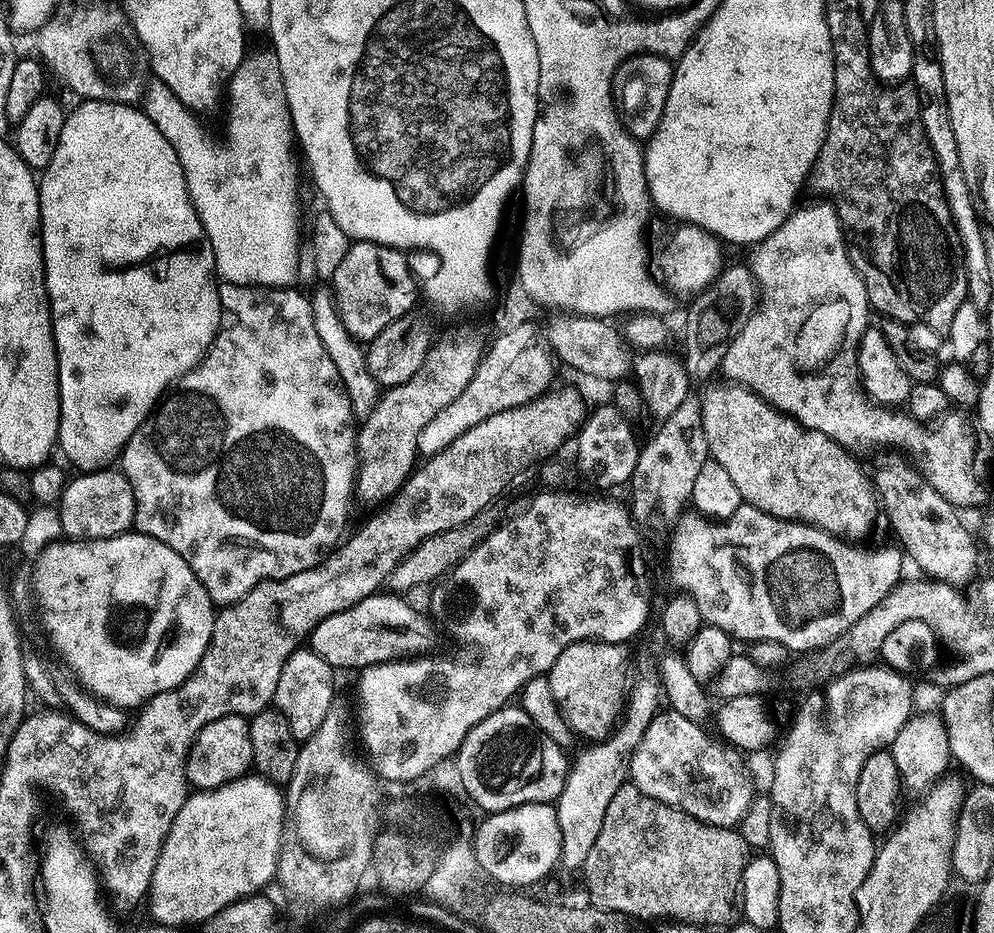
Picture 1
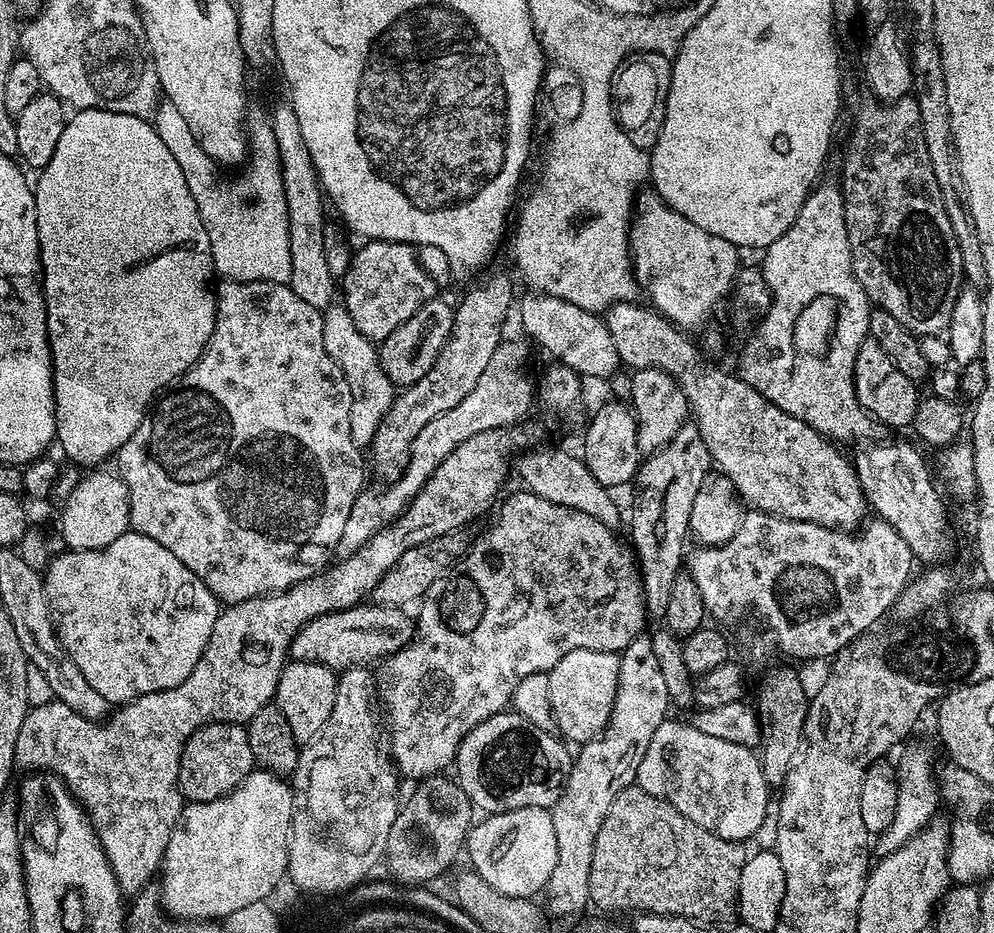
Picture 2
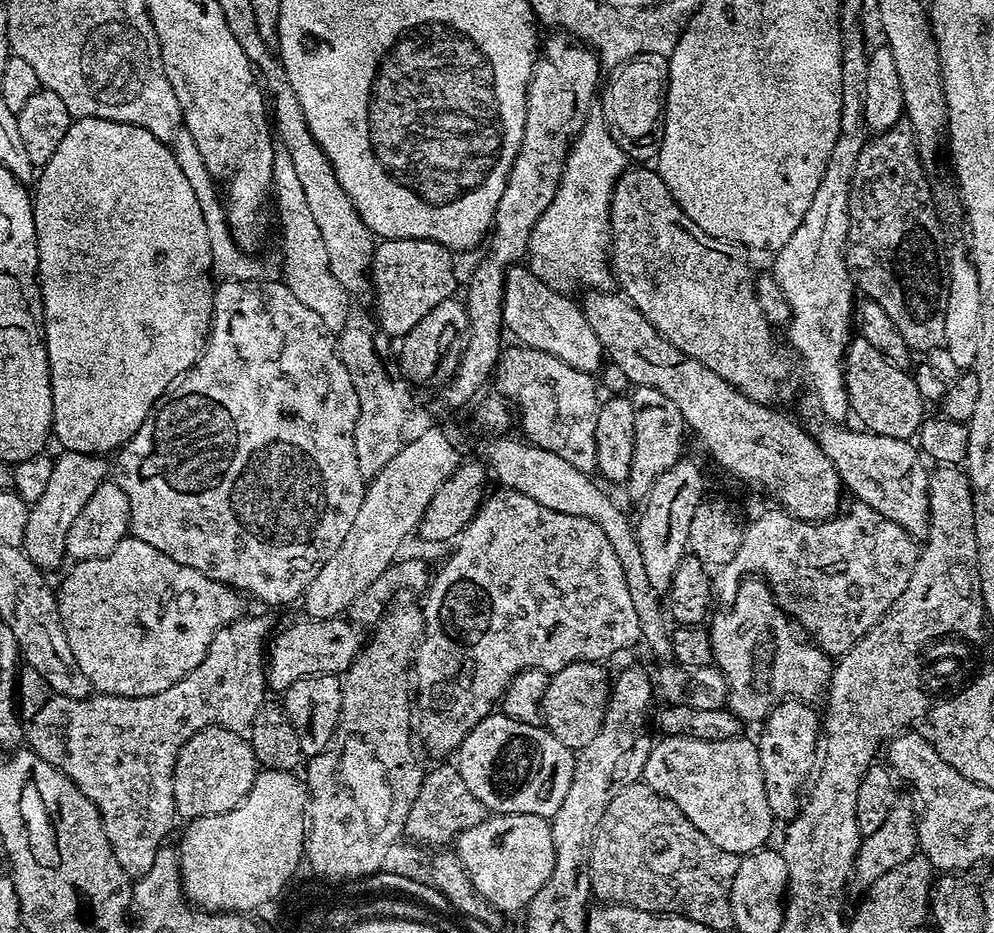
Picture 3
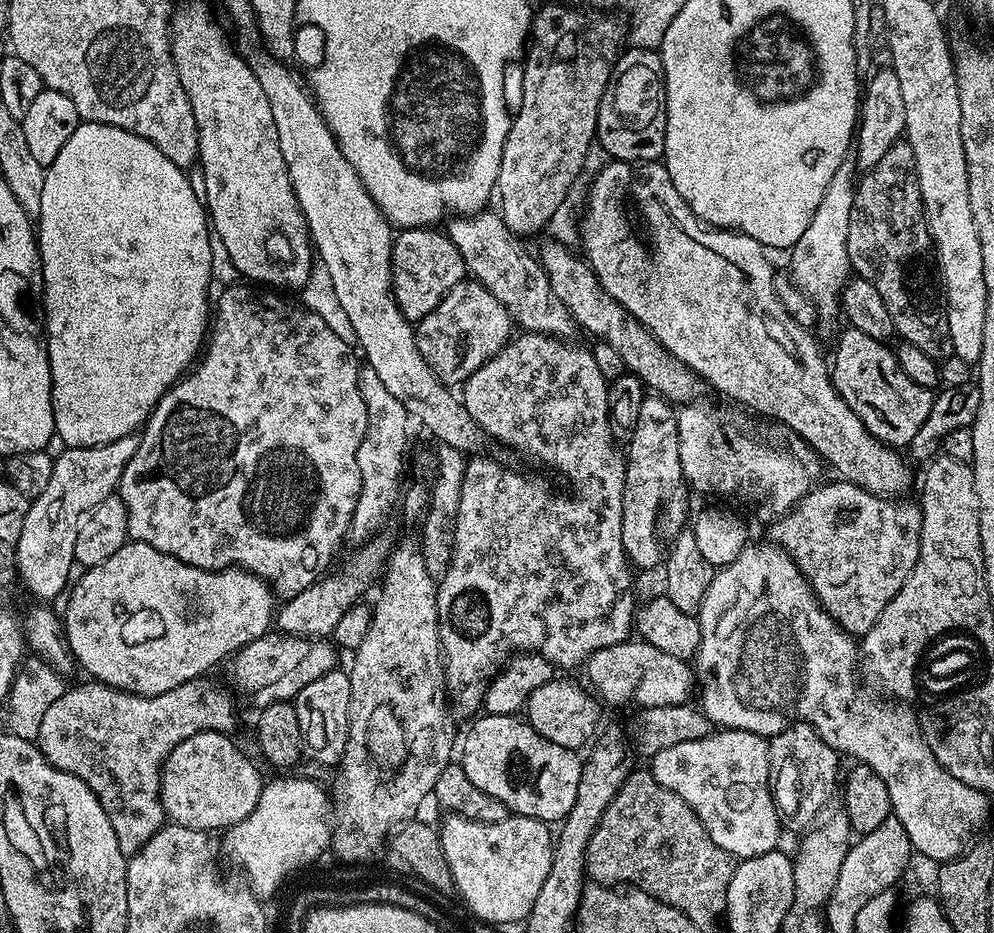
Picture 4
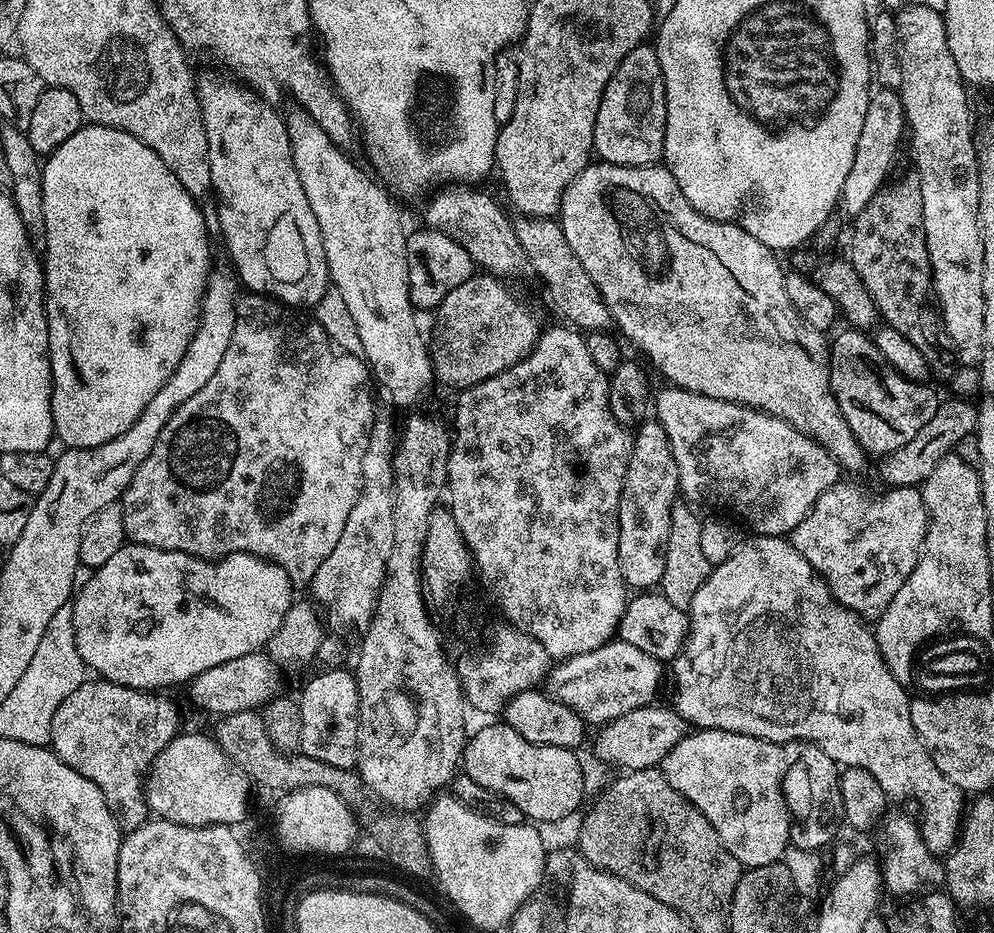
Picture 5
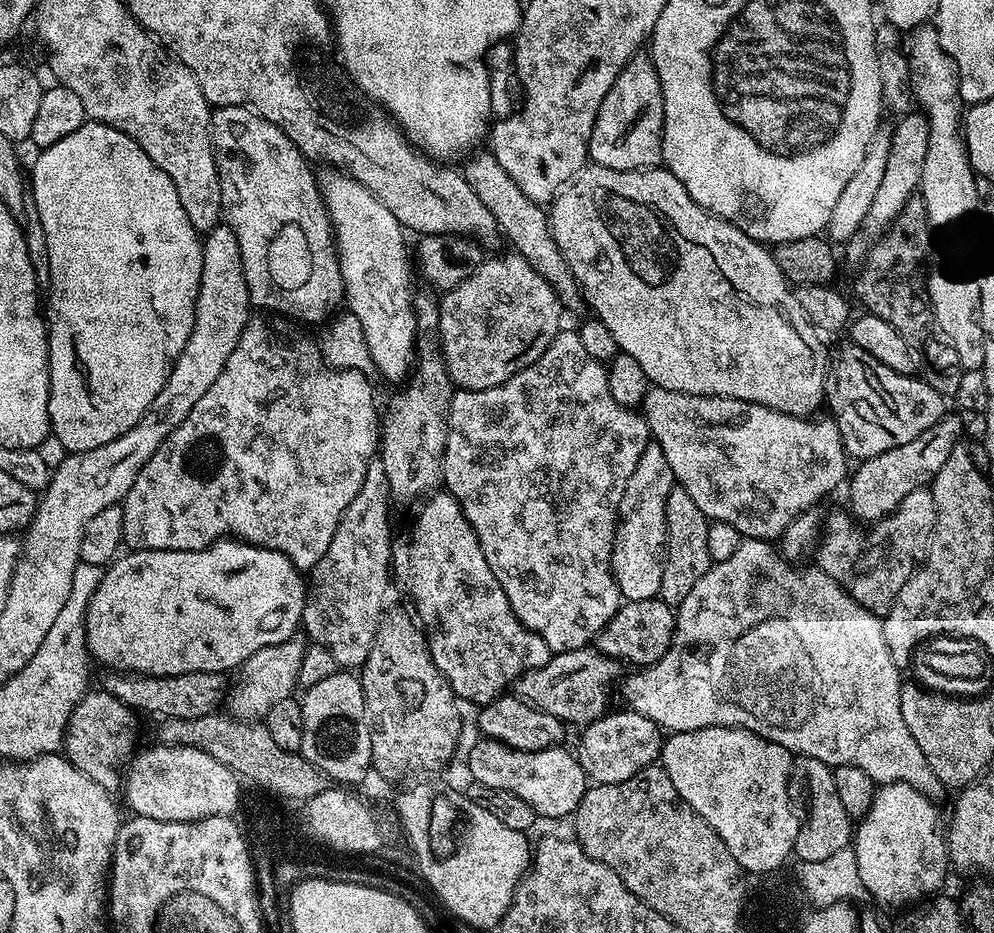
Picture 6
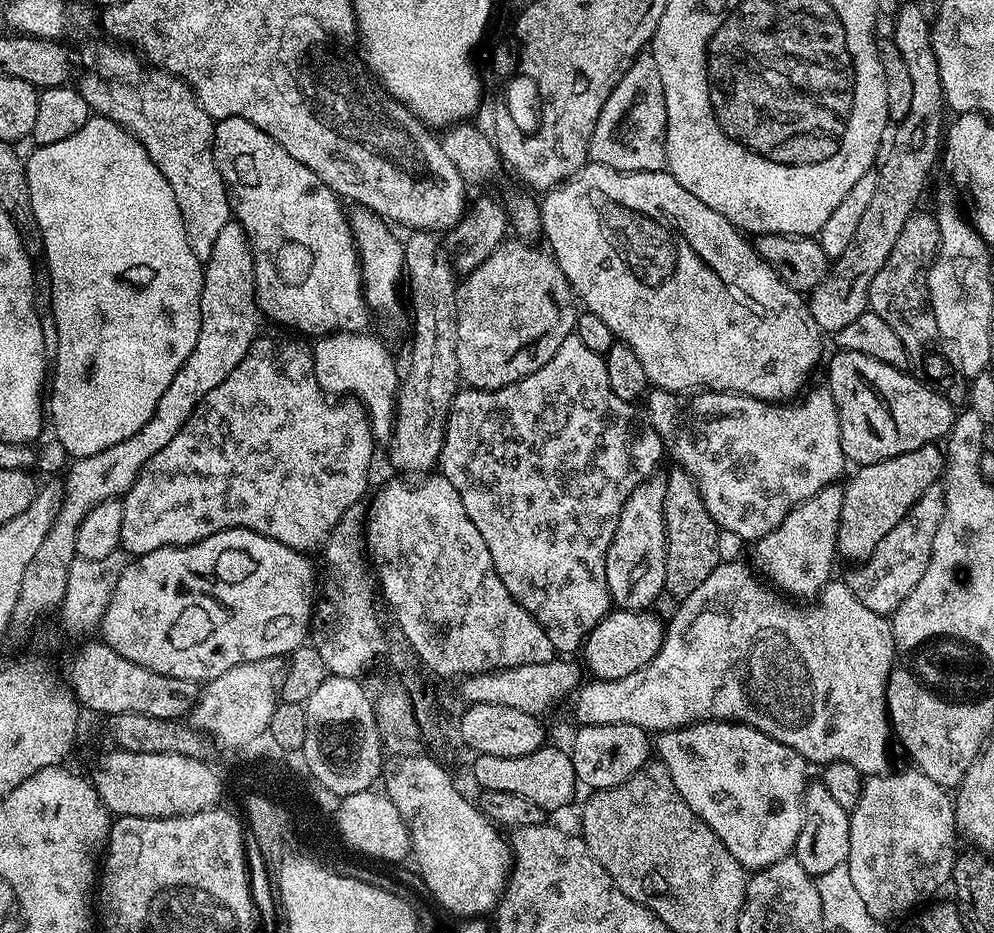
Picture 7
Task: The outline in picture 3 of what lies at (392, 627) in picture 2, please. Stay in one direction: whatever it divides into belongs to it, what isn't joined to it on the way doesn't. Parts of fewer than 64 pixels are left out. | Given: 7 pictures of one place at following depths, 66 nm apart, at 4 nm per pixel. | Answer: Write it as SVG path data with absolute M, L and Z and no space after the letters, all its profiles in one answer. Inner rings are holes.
M304 618L271 639L266 656L266 675L271 691L283 692L306 676L341 675L359 657L366 638L363 629L349 620Z

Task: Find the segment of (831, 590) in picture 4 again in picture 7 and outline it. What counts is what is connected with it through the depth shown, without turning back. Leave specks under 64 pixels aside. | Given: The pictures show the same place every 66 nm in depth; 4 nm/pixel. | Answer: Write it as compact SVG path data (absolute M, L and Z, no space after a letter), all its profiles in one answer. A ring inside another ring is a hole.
M921 498L913 508L878 542L872 555L859 565L860 572L850 577L852 591L862 602L874 610L879 616L891 617L896 607L918 586L918 578L926 574L926 566L930 566L930 554L934 550L934 534L938 534L938 522L942 522L943 507L928 508L927 499Z

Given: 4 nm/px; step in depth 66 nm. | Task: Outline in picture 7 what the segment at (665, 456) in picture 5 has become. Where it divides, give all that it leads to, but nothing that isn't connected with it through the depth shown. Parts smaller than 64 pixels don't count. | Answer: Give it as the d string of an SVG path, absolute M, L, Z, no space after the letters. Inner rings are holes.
M653 474L649 476L644 483L636 485L636 489L626 498L624 508L620 511L620 521L614 530L614 538L612 539L610 550L606 554L606 586L608 587L608 595L611 603L615 605L617 609L626 612L642 612L651 609L653 607L652 603L654 603L659 596L662 596L662 593L664 592L664 579L666 578L666 550L668 549L668 543L666 542L666 526L664 525L664 499L666 498L667 481L667 475L664 474Z

